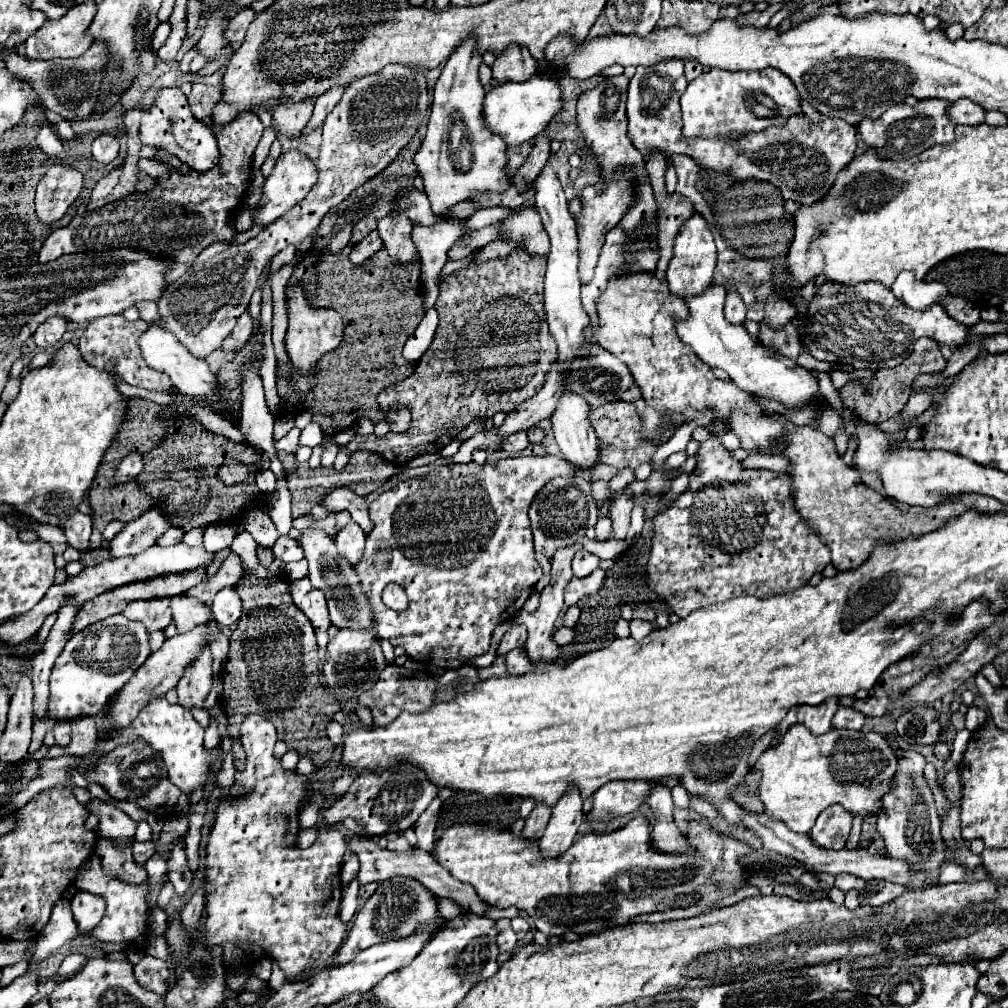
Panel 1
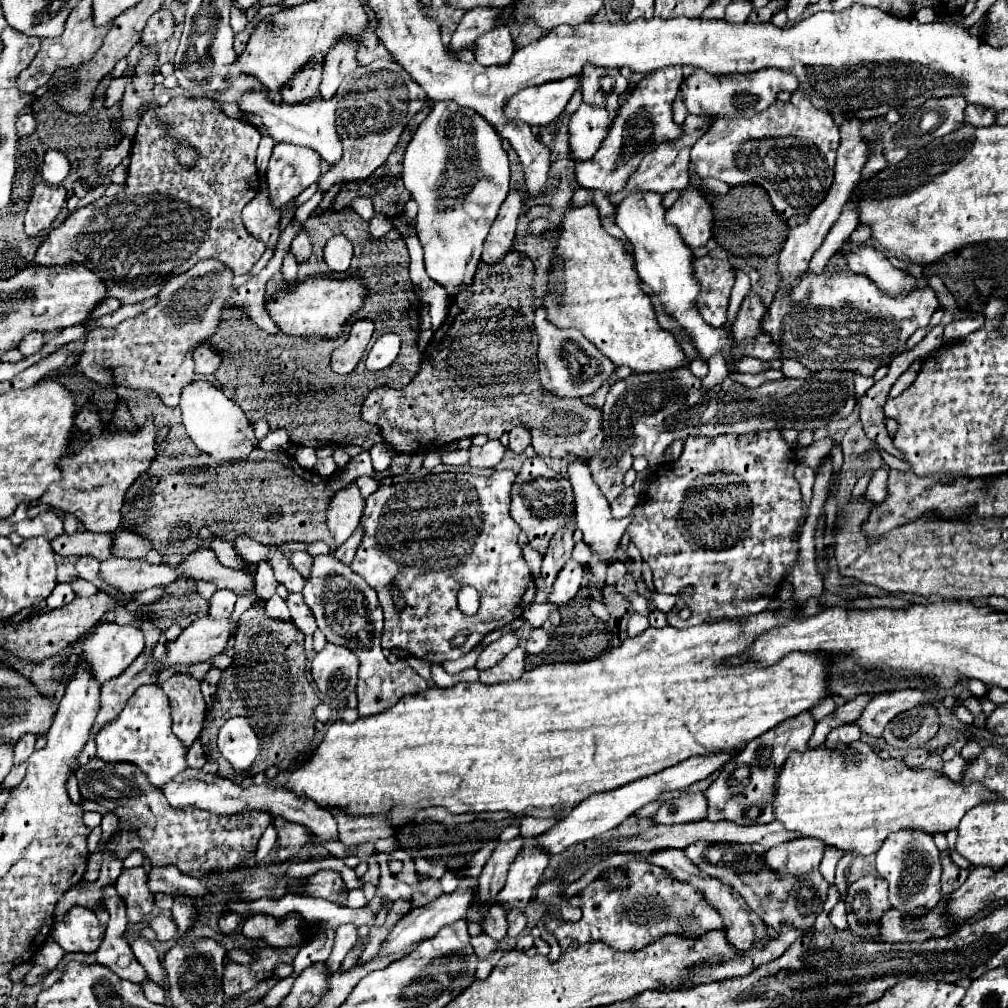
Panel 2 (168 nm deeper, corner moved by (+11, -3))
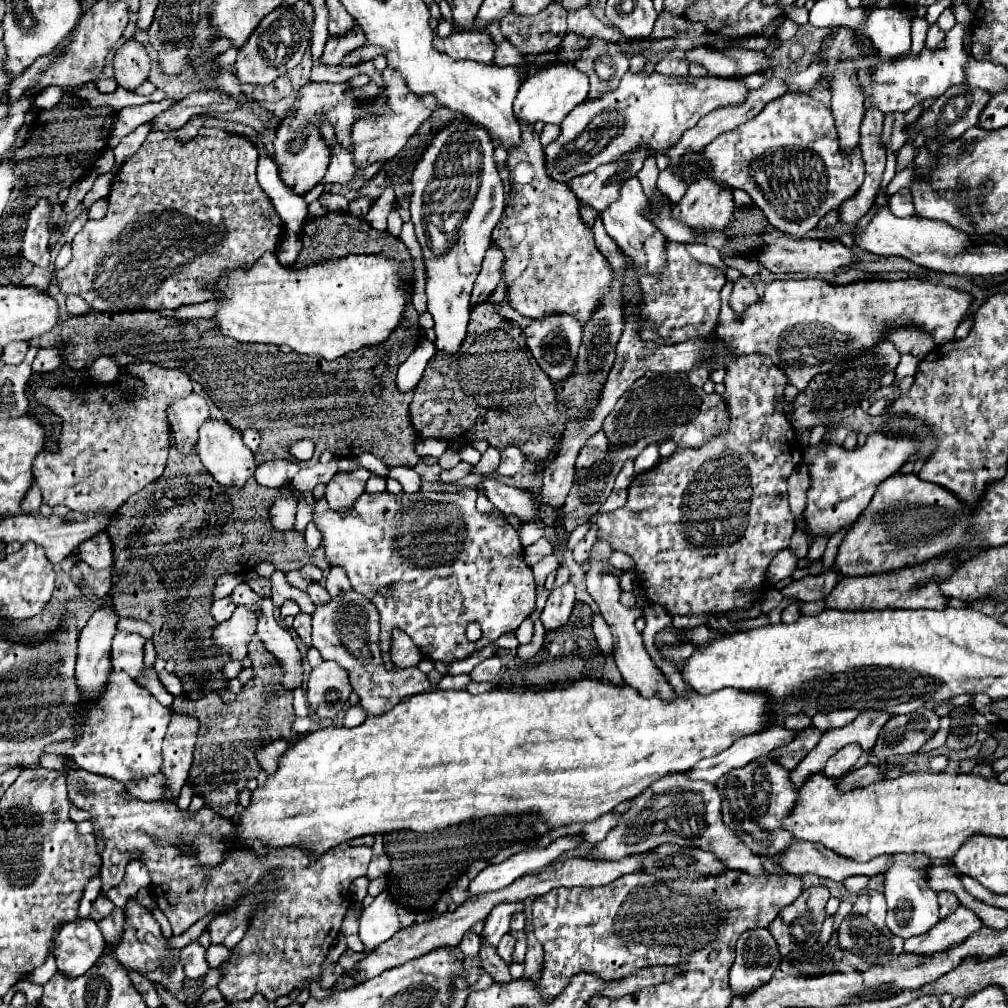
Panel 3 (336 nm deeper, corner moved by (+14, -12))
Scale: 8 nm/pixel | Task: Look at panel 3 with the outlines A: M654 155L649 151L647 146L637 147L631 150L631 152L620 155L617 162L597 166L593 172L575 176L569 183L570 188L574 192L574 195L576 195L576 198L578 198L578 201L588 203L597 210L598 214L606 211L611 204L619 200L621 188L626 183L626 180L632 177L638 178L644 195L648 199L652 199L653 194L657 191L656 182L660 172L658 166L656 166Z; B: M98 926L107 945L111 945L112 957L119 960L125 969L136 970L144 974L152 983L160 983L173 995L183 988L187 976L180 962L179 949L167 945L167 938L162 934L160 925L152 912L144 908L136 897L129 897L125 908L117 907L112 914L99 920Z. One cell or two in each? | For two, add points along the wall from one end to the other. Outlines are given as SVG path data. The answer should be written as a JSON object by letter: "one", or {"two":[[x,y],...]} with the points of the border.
{"A":{"two":[[651,154],[643,161],[641,168],[635,176]]},"B":{"two":[[123,909],[124,922],[121,940],[111,949]]}}

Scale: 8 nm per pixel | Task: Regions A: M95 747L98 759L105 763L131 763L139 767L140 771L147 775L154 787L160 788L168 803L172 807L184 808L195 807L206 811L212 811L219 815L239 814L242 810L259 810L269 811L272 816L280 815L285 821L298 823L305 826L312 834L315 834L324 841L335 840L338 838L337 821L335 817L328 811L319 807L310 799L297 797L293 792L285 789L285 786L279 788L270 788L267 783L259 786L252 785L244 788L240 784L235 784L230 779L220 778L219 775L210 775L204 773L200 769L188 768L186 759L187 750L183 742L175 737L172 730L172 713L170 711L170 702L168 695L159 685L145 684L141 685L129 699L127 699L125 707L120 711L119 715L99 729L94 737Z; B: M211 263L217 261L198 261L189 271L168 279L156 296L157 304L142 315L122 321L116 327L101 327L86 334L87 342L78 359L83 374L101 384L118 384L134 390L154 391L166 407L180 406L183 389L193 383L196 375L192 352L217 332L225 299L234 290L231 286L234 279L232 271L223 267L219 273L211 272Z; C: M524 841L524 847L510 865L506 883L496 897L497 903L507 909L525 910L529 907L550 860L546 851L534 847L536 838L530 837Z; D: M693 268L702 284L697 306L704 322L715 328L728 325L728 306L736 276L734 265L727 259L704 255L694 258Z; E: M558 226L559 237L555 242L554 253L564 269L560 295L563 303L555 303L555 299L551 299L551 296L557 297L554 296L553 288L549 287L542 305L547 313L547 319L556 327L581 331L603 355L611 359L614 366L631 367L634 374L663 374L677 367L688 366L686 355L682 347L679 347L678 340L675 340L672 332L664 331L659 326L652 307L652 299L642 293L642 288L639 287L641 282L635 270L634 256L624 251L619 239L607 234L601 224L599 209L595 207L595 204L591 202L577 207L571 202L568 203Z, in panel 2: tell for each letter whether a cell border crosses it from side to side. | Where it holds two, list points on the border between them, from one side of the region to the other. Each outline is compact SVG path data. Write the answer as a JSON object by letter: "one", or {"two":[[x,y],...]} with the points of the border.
{"A":{"two":[[188,768],[179,772],[161,788]]},"B":"one","C":"one","D":"one","E":"one"}

